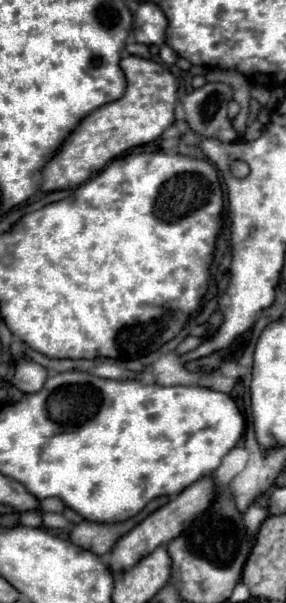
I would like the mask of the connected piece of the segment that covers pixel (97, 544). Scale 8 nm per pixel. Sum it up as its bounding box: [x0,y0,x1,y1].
[70,496,170,556]

